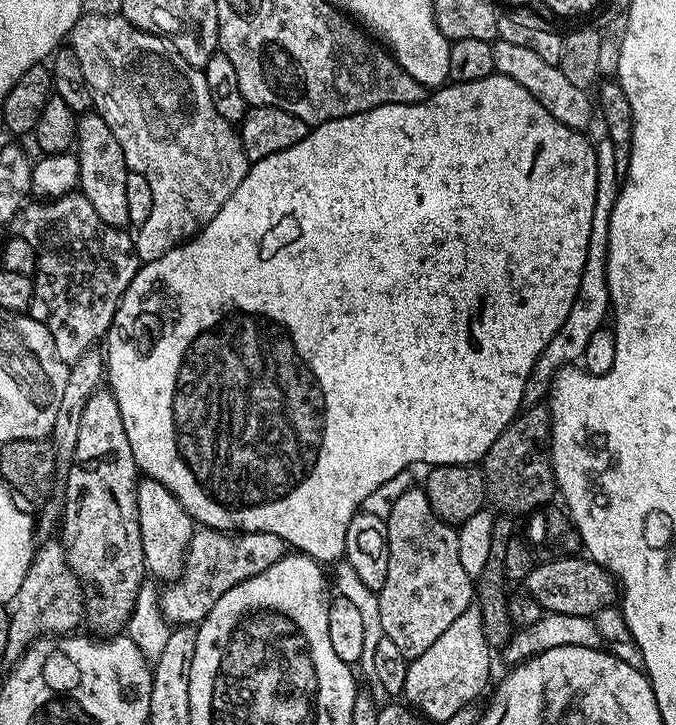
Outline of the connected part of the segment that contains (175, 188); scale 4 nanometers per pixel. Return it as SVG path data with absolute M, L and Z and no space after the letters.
M84 14L81 15L79 22L72 27L70 46L76 52L79 65L82 66L82 74L85 75L85 82L91 92L91 103L94 105L95 111L99 112L100 117L106 122L106 126L110 126L114 138L118 138L118 146L122 146L122 154L126 158L129 169L142 174L142 178L146 178L146 182L150 182L150 194L154 194L154 206L150 206L150 218L146 218L146 222L142 222L142 226L135 229L134 232L134 255L140 262L162 258L162 254L166 254L171 248L176 248L185 240L190 240L199 234L214 218L214 214L218 214L218 210L224 205L226 198L230 198L230 194L234 194L234 190L238 190L242 178L246 178L250 161L248 155L244 153L239 131L229 120L222 118L222 114L218 114L218 110L214 110L214 102L210 102L210 90L206 86L203 71L187 64L163 35L144 32L120 14L115 16Z

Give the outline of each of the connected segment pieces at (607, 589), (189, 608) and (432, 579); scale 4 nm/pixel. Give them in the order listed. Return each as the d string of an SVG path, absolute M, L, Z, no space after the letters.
M580 554L548 558L545 564L537 563L528 573L526 584L529 595L545 613L557 612L592 618L597 615L595 612L610 607L612 599L618 596L618 584L613 574L595 560Z
M197 527L185 561L183 594L163 605L162 612L176 626L188 626L206 619L214 602L234 586L262 574L286 555L286 545L278 534L269 532L219 532L216 528Z
M413 486L394 502L394 510L386 518L390 566L386 570L386 582L380 587L380 617L384 636L402 650L408 661L418 658L434 642L438 641L450 624L474 604L474 580L468 577L464 556L460 553L460 536L453 525L440 520L434 514L423 487Z

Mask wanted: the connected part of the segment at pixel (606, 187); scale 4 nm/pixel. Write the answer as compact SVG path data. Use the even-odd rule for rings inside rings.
M604 138L601 144L595 145L596 150L596 197L594 198L594 222L590 226L590 246L586 250L586 266L582 266L582 282L578 286L578 294L574 298L574 306L570 306L570 314L566 314L566 322L554 334L554 338L546 346L546 350L538 358L532 371L532 378L524 387L524 401L528 406L536 406L545 399L545 385L549 383L557 371L564 365L579 361L584 355L586 346L594 332L605 327L610 316L608 303L608 279L606 278L606 262L608 261L608 223L610 210L620 193L622 183L622 162L616 158L616 148L613 141ZM568 343L572 348L564 348Z

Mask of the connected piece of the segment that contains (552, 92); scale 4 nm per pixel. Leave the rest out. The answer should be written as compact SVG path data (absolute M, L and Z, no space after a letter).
M501 39L492 44L492 49L496 72L502 76L509 76L514 82L530 90L536 101L546 106L546 110L554 118L558 118L558 122L562 122L568 128L584 130L587 129L586 126L591 122L592 116L594 120L594 104L591 99L588 101L589 93L574 86L557 65L542 62L542 58L534 54L534 50L526 50L524 46L513 46Z

